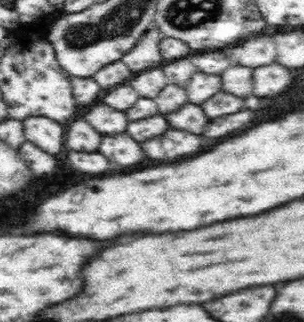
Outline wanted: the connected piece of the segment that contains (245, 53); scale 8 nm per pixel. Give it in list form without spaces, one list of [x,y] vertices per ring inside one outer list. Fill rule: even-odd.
[[[271,36],[253,38],[231,48],[231,60],[237,62],[239,66],[247,66],[251,69],[271,64],[275,62],[275,57],[276,46]]]

